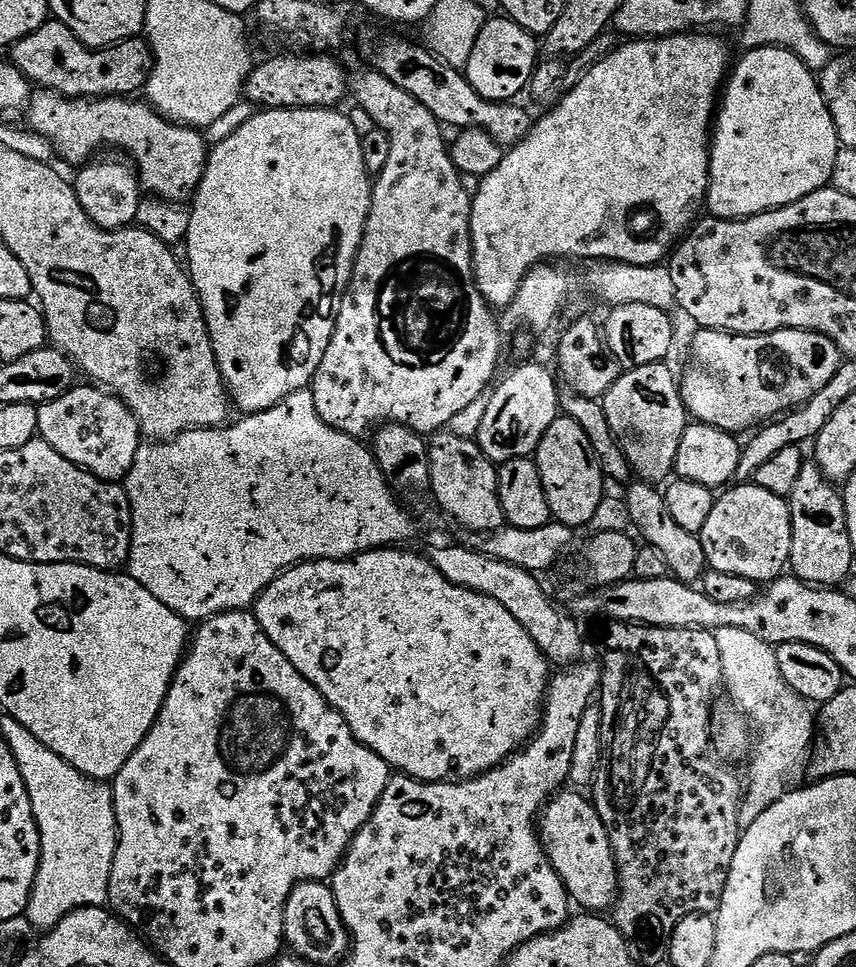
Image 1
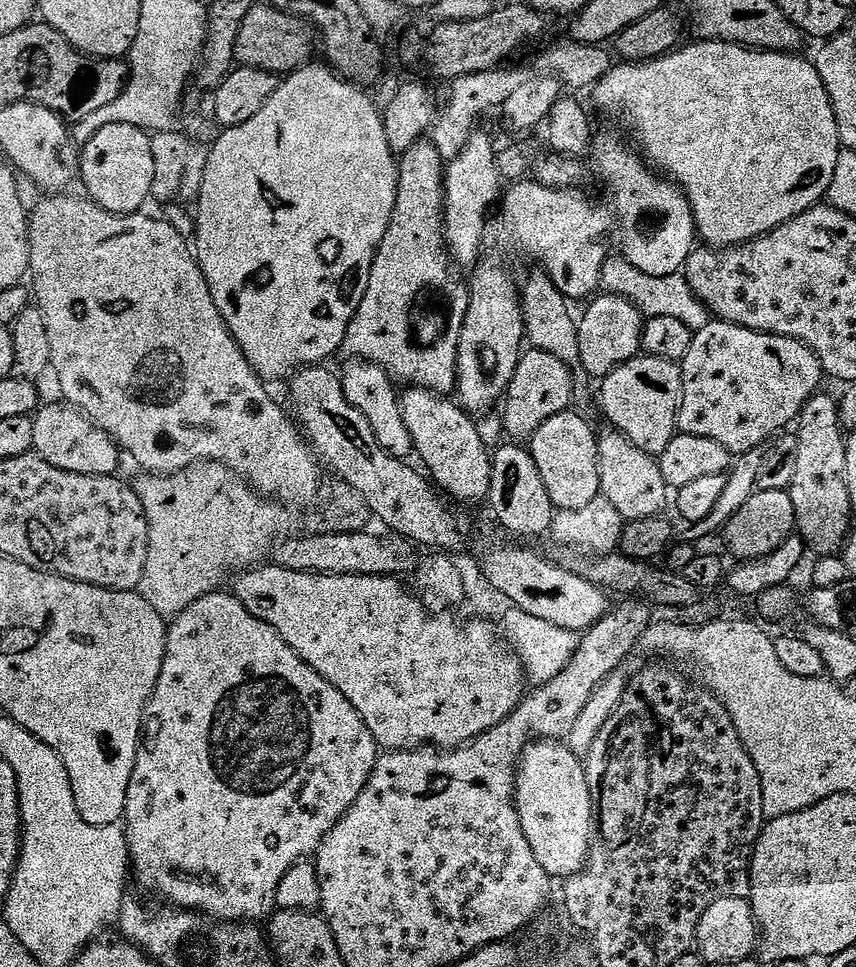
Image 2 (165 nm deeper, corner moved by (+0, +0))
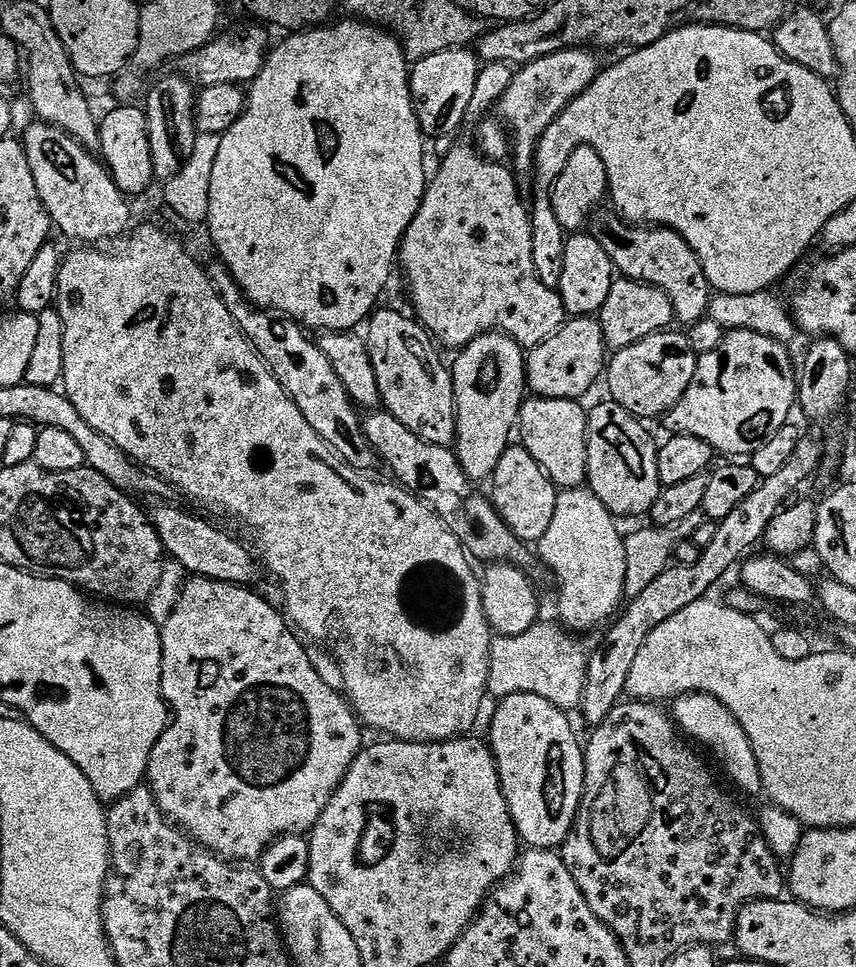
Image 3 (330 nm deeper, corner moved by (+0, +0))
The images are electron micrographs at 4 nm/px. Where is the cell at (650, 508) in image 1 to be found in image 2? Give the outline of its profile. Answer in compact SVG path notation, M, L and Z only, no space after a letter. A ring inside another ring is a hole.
M607 430L599 433L595 441L596 478L600 481L599 495L605 496L625 521L646 520L661 515L664 499L670 496L659 463L649 453L643 452L634 442L630 442L620 432Z

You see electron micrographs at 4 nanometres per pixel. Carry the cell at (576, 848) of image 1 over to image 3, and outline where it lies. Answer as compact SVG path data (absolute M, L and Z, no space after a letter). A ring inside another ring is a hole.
M514 694L499 701L492 716L492 740L490 747L496 756L496 768L500 771L500 786L508 803L508 812L516 827L516 835L529 849L556 850L563 845L576 822L576 812L584 793L584 748L576 741L576 732L568 721L569 713L555 708L538 694Z

